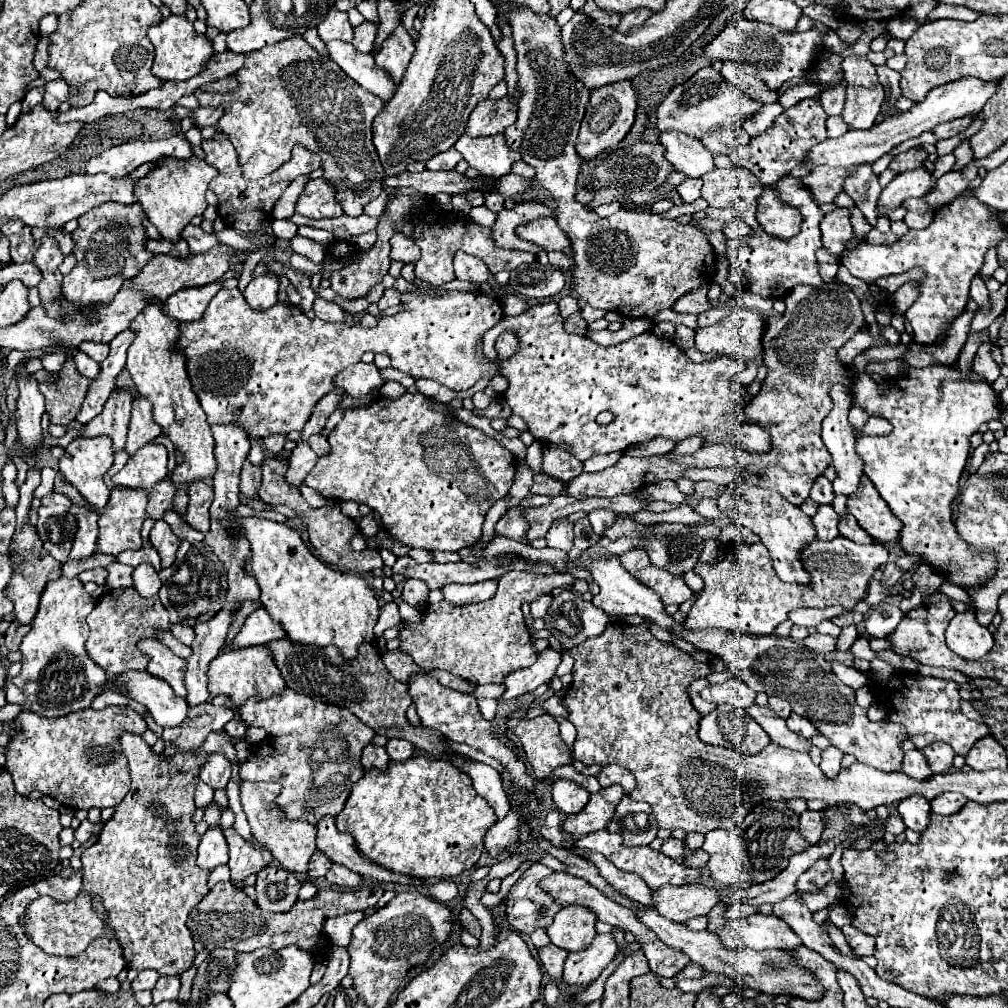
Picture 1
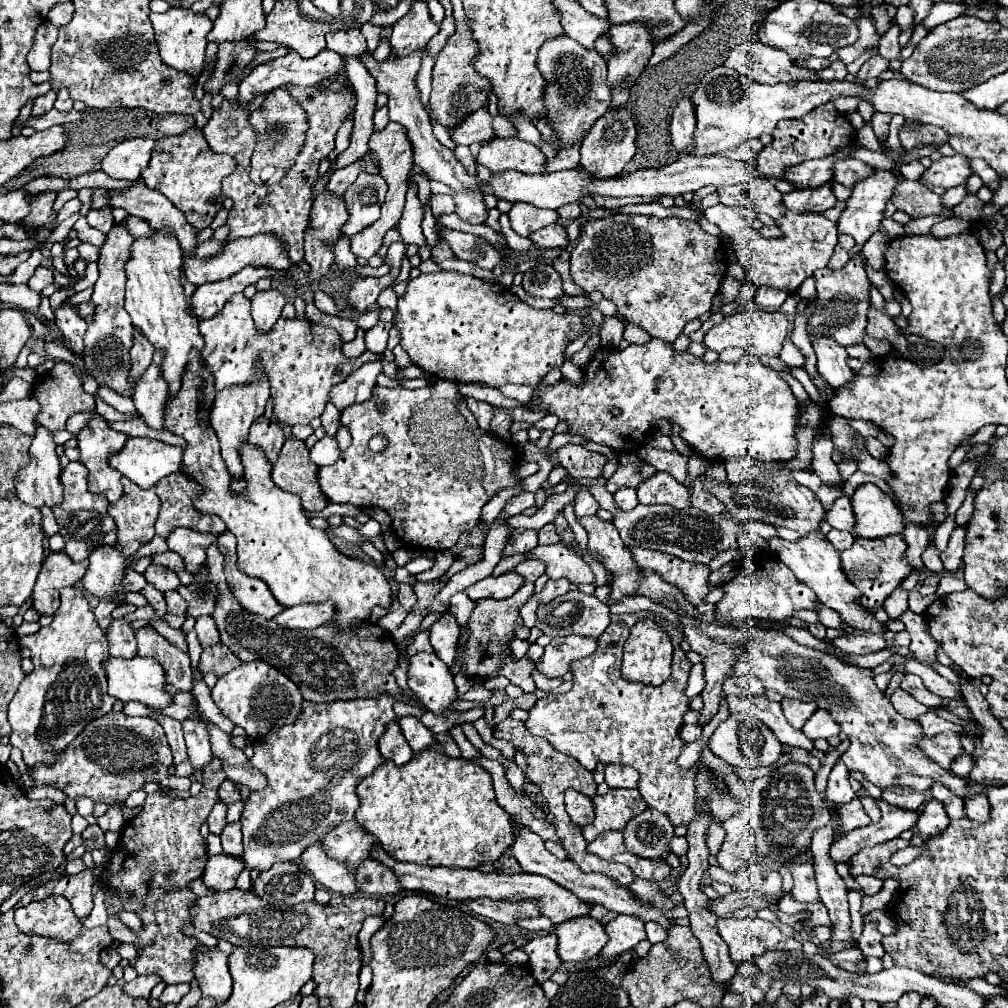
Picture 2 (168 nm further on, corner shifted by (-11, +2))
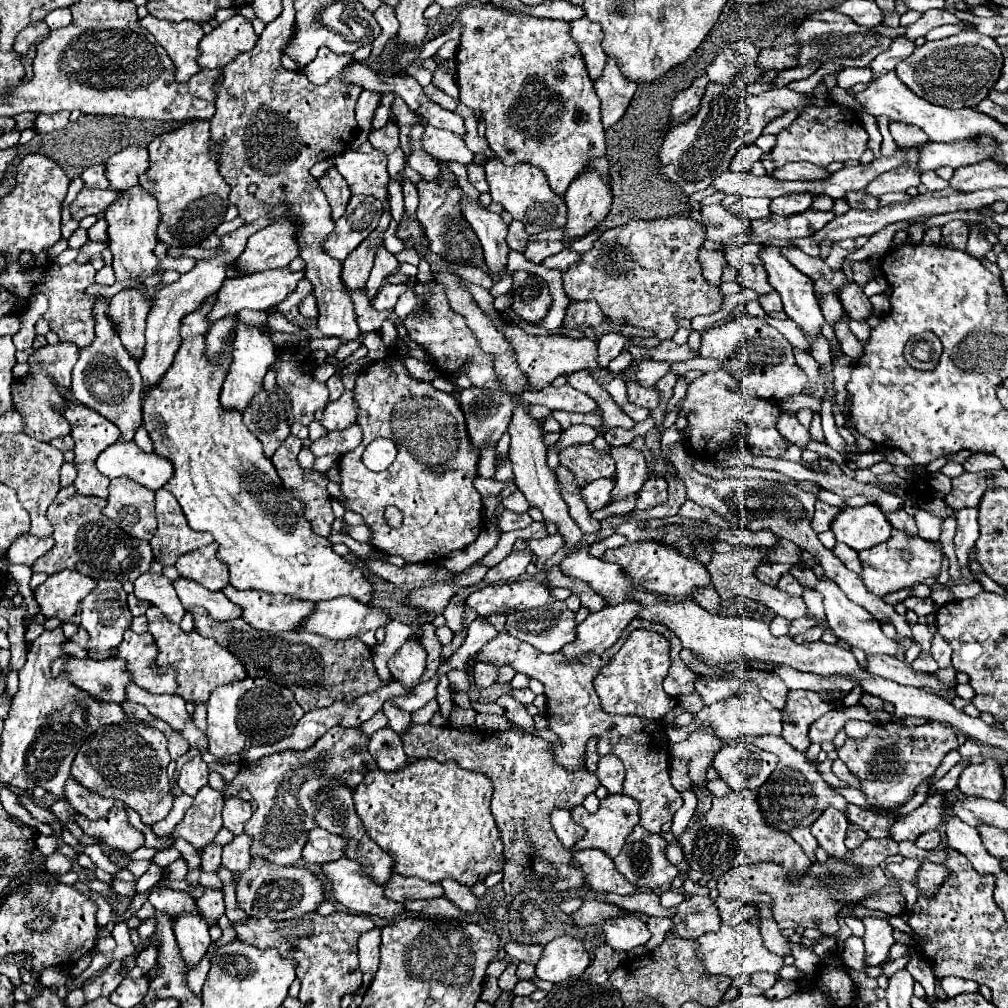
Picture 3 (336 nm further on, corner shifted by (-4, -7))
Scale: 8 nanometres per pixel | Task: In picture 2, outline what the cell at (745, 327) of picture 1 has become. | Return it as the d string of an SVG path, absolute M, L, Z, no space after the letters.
M746 310L746 312L726 316L720 324L710 328L706 332L704 344L708 346L708 350L714 350L714 352L722 352L728 346L738 346L746 354L778 356L780 350L782 350L782 342L786 340L786 334L788 334L788 318L786 318L786 314L768 312L768 310Z

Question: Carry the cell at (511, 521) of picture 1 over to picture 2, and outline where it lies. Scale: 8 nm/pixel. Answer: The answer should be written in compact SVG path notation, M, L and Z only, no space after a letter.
M520 530L516 532L504 546L502 556L510 556L510 554L526 554L530 550L534 550L534 546L538 546L538 536L534 530Z

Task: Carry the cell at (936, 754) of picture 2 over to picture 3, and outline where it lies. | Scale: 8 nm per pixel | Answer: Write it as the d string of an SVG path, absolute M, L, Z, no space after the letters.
M925 723L921 727L911 727L889 733L883 727L883 739L867 739L867 743L855 743L855 739L847 739L843 747L839 747L839 759L845 761L851 773L855 773L861 781L861 791L869 797L869 803L875 807L899 807L911 799L917 785L931 777L941 765L943 757L957 749L957 735L945 723Z

